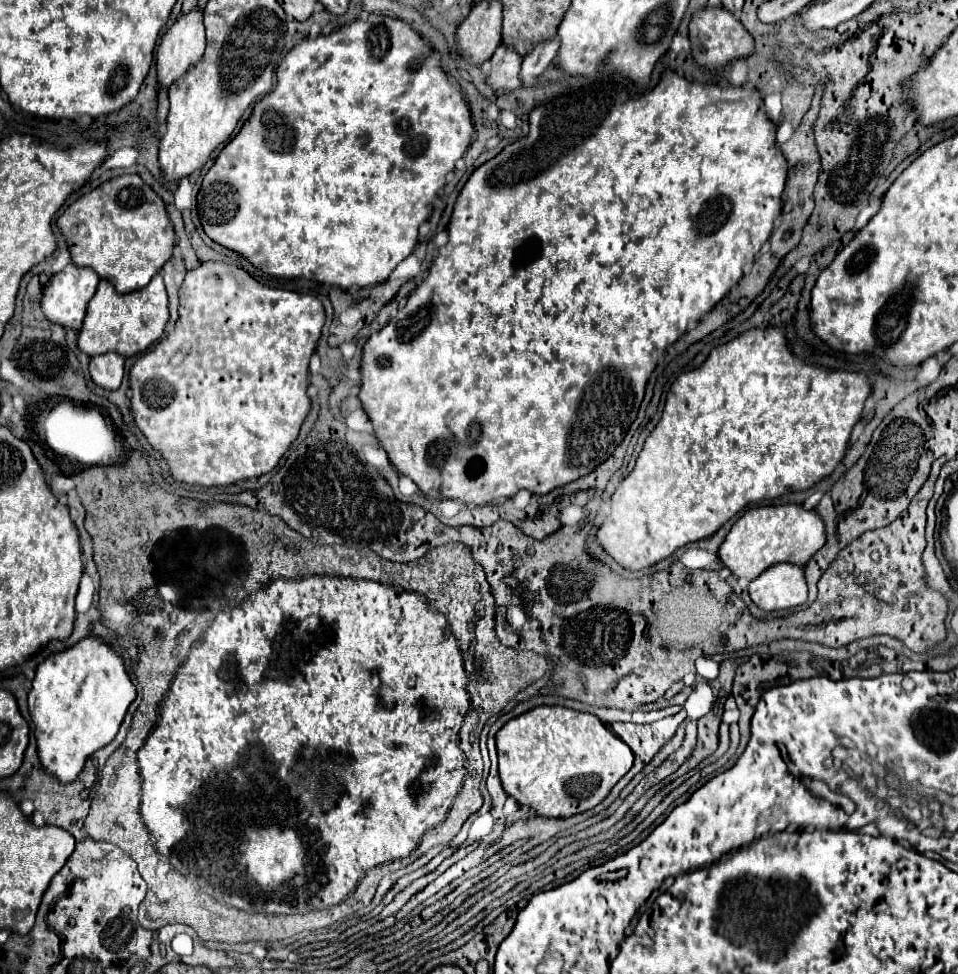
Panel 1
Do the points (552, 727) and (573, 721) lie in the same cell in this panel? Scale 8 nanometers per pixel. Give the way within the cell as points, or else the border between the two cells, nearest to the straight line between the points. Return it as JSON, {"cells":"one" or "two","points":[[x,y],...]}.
{"cells":"one","points":[[566,735]]}

